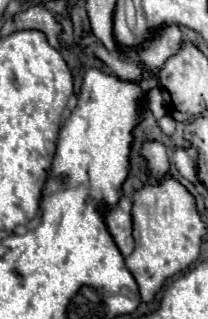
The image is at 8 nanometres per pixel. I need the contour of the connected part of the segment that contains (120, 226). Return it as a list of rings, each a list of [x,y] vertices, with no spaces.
[[[122,196],[120,204],[106,214],[106,224],[110,234],[114,236],[116,246],[120,248],[122,256],[128,256],[134,250],[132,238],[132,202],[130,198]]]

